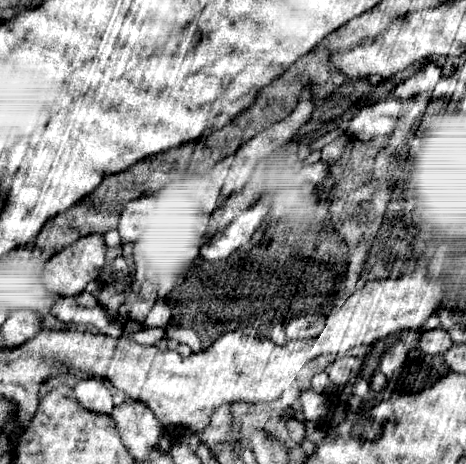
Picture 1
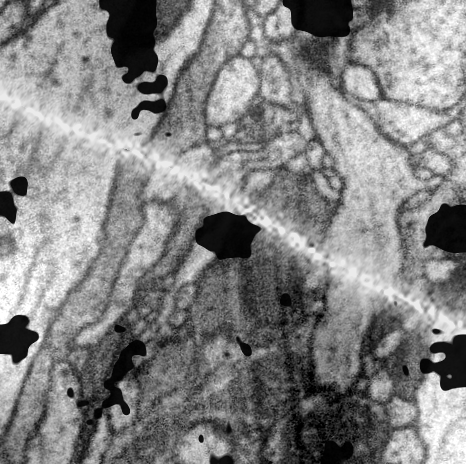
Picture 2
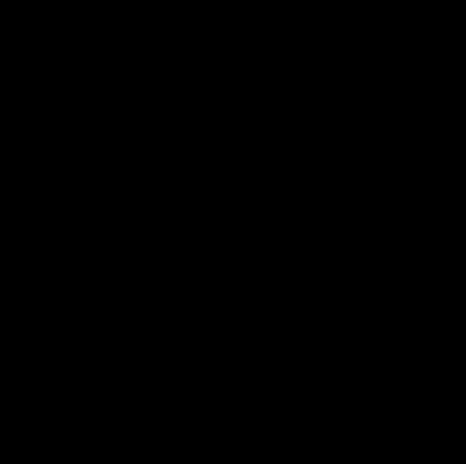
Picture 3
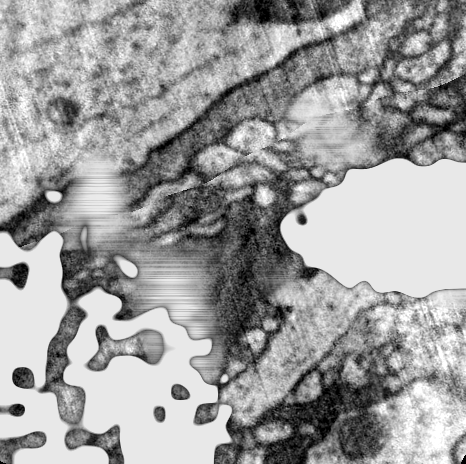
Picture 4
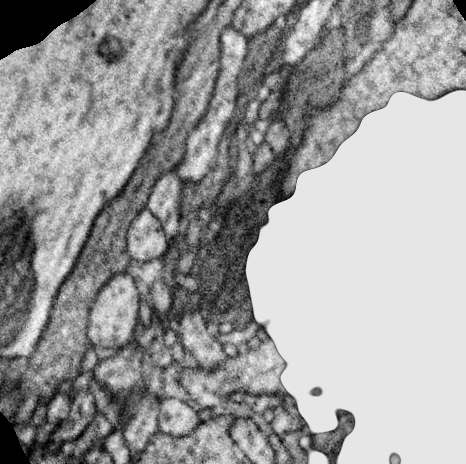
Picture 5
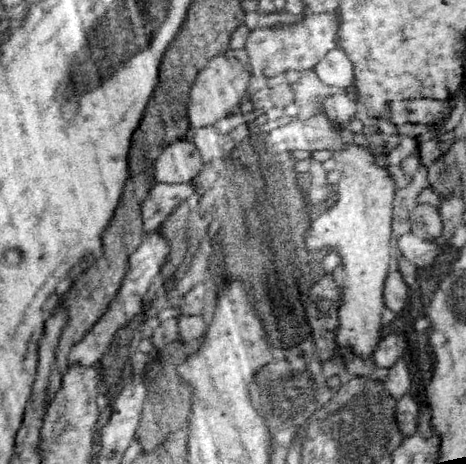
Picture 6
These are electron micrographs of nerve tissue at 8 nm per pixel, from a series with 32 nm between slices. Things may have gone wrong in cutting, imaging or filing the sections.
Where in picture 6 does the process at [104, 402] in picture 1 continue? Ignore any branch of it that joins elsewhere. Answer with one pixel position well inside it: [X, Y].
[337, 70]

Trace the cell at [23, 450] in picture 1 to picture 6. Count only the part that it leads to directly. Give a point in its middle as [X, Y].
[404, 31]

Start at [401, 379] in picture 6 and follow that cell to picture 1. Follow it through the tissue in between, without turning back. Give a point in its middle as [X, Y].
[436, 342]

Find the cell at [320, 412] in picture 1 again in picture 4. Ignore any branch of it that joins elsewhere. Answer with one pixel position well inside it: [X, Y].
[352, 376]

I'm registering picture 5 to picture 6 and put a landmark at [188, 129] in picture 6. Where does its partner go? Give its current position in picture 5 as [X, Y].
[126, 265]

